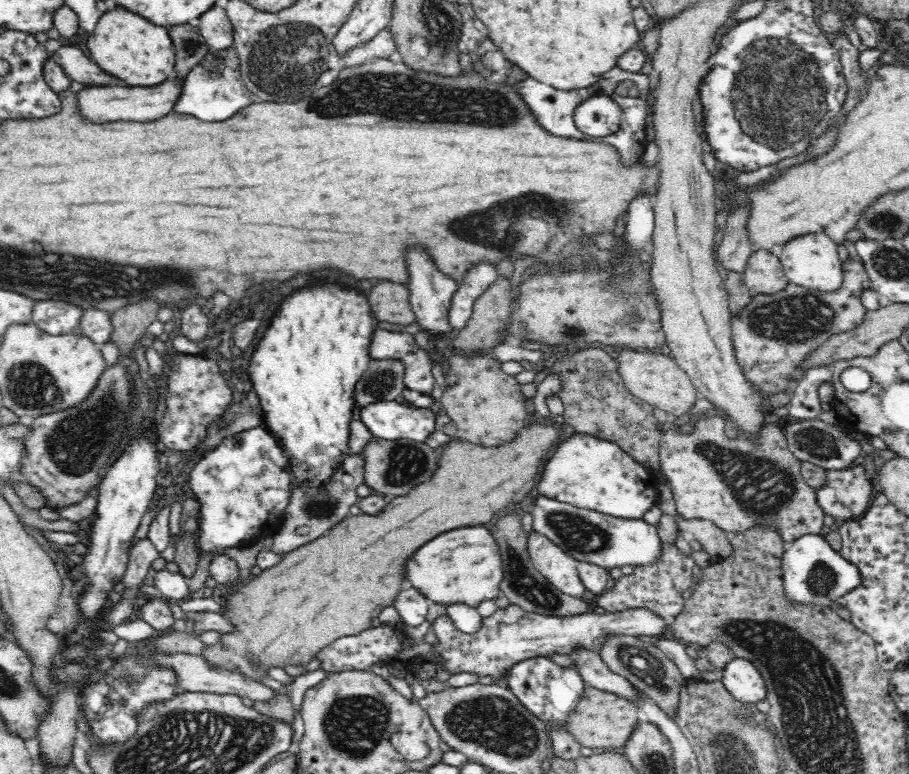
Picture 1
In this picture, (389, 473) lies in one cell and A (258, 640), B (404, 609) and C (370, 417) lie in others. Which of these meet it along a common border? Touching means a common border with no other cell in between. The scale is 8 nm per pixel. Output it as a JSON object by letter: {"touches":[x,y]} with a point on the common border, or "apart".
{"A":{"touches":[417,483]},"B":"apart","C":{"touches":[398,438]}}

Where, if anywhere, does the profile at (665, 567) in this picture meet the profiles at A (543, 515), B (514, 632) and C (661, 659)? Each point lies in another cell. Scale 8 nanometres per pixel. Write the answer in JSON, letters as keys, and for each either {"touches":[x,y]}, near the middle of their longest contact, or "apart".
{"A":{"touches":[655,560]},"B":{"touches":[642,609]},"C":"apart"}

